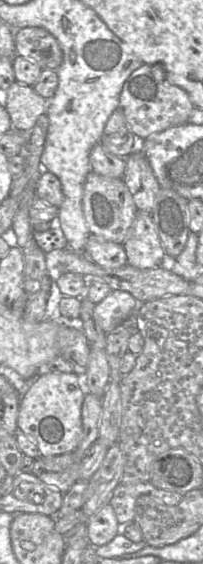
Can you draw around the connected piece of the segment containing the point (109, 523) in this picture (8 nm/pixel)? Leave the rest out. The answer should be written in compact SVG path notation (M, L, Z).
M110 503L104 505L87 520L89 544L102 546L109 543L120 532L121 527Z

